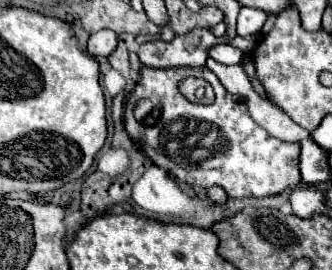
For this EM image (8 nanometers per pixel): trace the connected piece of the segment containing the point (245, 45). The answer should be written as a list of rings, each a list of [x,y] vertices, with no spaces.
[[[194,29],[188,35],[178,35],[174,37],[170,43],[164,41],[148,41],[144,45],[140,45],[138,49],[138,57],[142,61],[142,65],[146,67],[162,67],[162,69],[170,69],[170,67],[204,67],[206,63],[206,49],[217,44],[230,44],[239,48],[243,53],[254,50],[258,42],[257,36],[240,37],[236,36],[232,39],[226,35],[220,38],[214,37],[212,31],[208,29]]]

